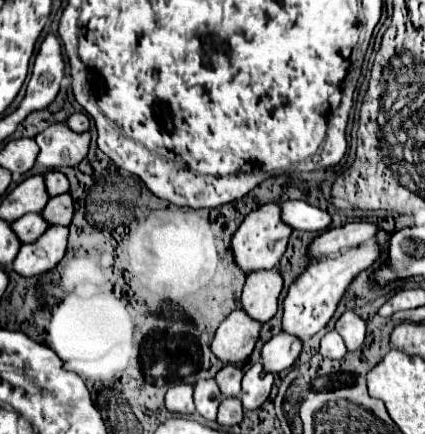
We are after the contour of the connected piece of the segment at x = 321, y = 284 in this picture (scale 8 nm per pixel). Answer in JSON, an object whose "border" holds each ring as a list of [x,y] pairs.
{"border":[[[363,243],[345,253],[339,253],[337,257],[329,257],[329,259],[307,265],[303,269],[303,273],[289,285],[289,289],[281,301],[281,309],[283,309],[281,333],[293,335],[299,341],[305,341],[305,339],[313,337],[317,331],[321,331],[333,317],[333,313],[335,313],[343,293],[351,285],[353,277],[357,277],[361,271],[369,269],[379,259],[379,253],[381,253],[381,247],[377,243]]]}

